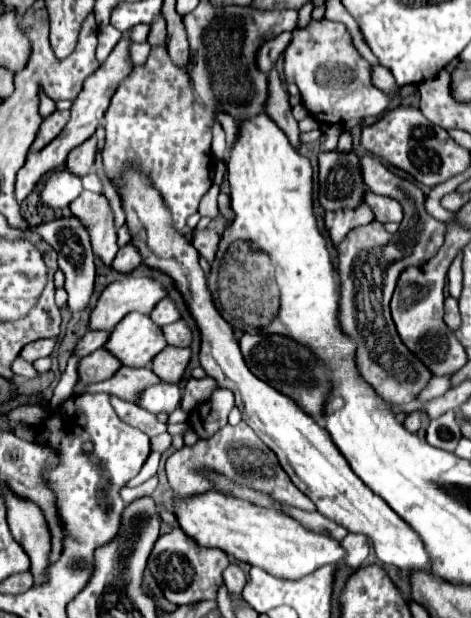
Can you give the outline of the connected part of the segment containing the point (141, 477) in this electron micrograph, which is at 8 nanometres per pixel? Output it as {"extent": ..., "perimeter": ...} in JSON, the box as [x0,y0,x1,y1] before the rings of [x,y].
{"extent":[128,452,158,486],"perimeter":[[[152,452],[152,454],[150,454],[150,458],[144,462],[144,466],[142,466],[140,474],[138,474],[136,478],[132,478],[132,480],[128,482],[128,486],[140,486],[140,484],[142,484],[142,482],[146,482],[148,478],[152,478],[152,476],[156,474],[156,470],[158,470],[158,458],[156,458],[156,454]]]}

